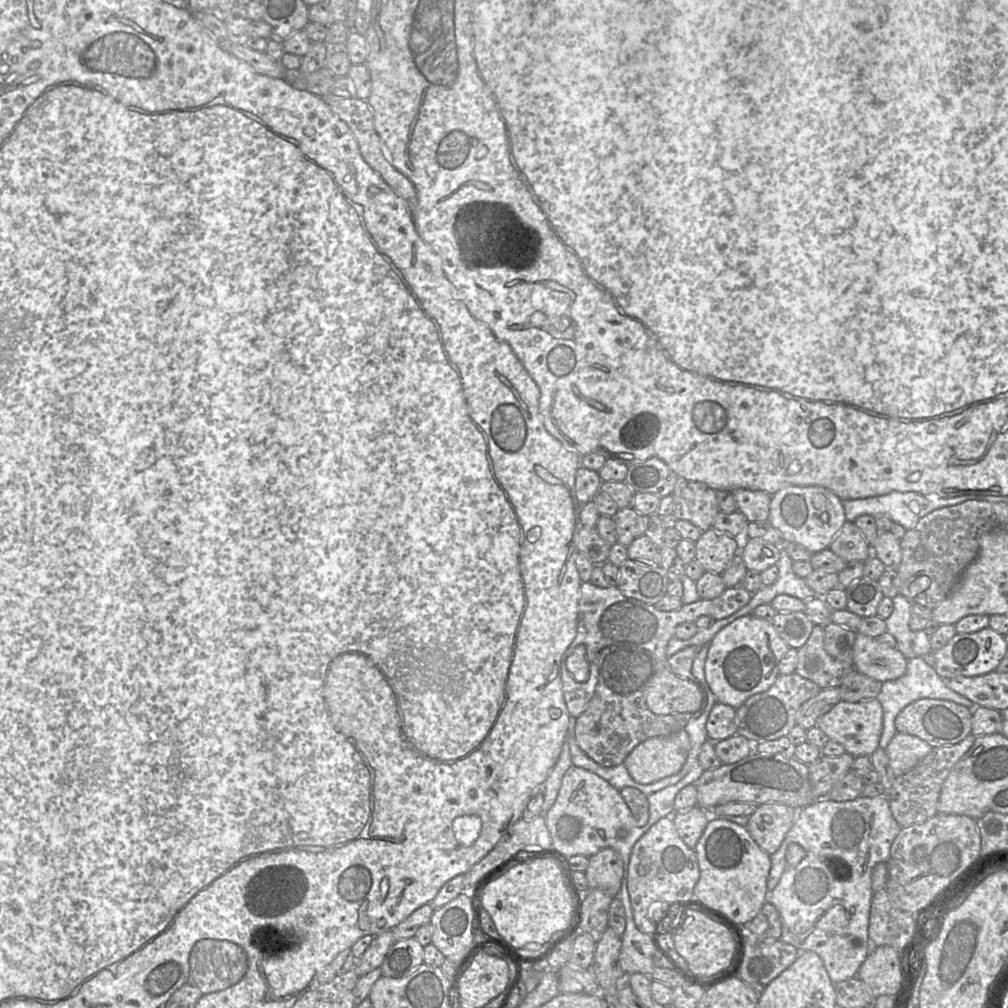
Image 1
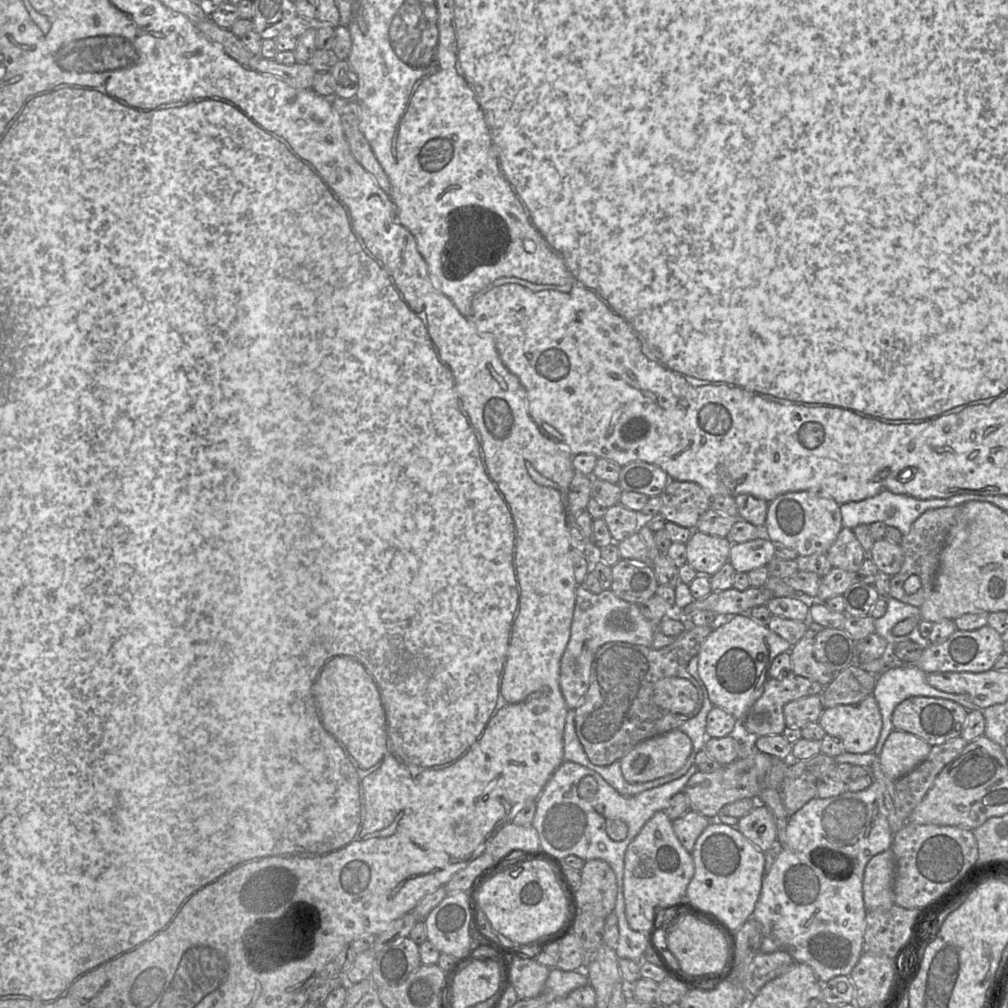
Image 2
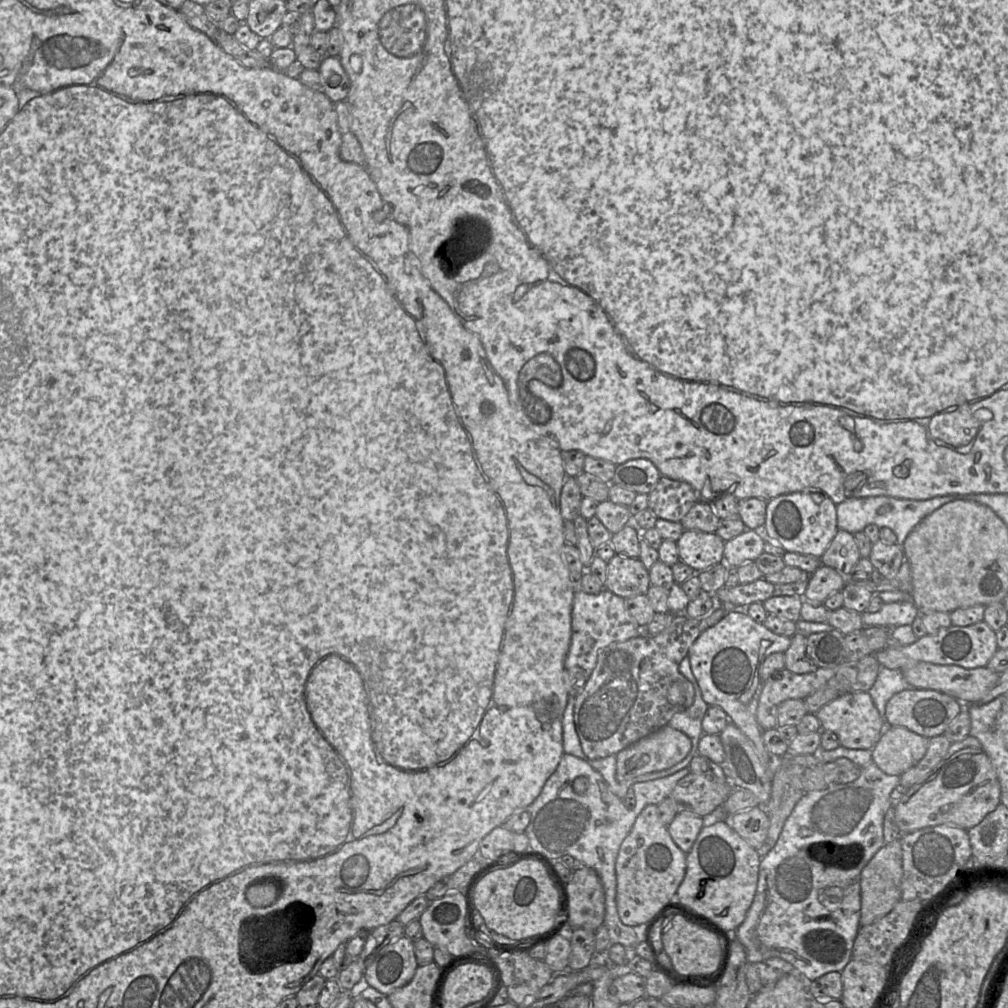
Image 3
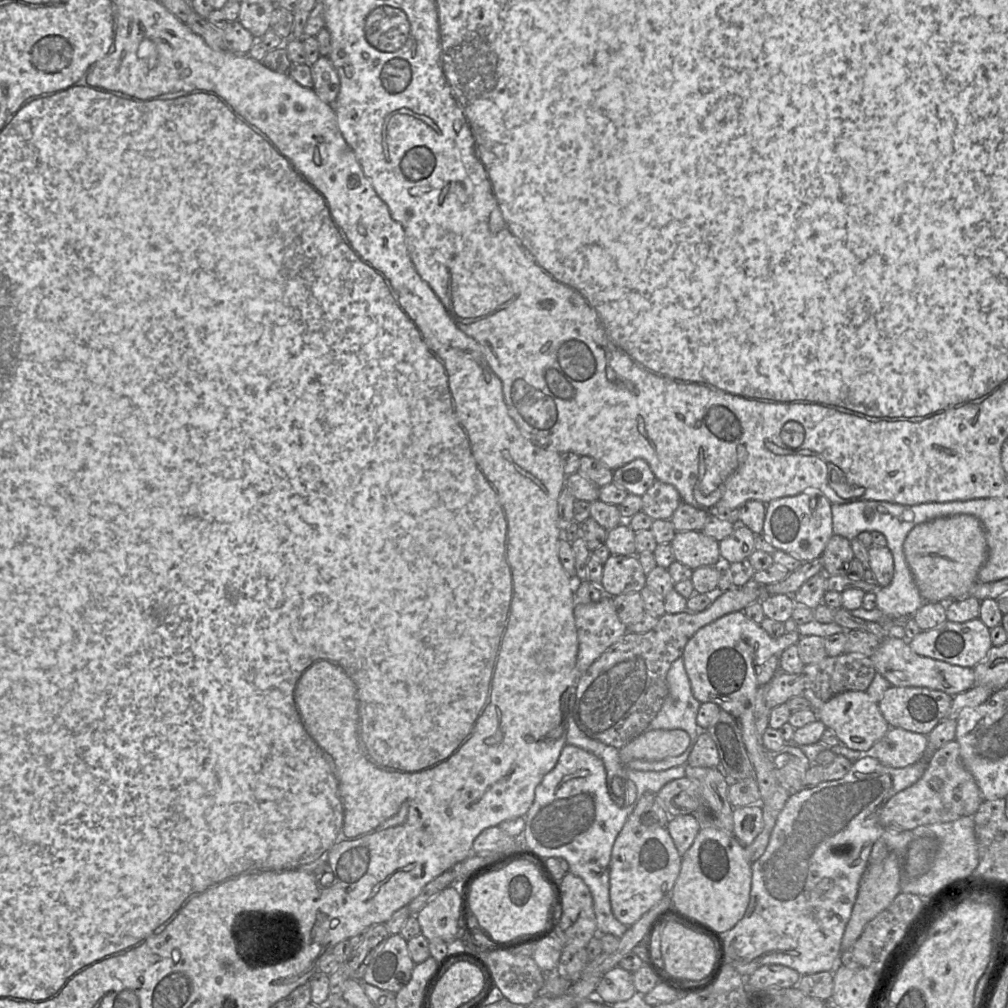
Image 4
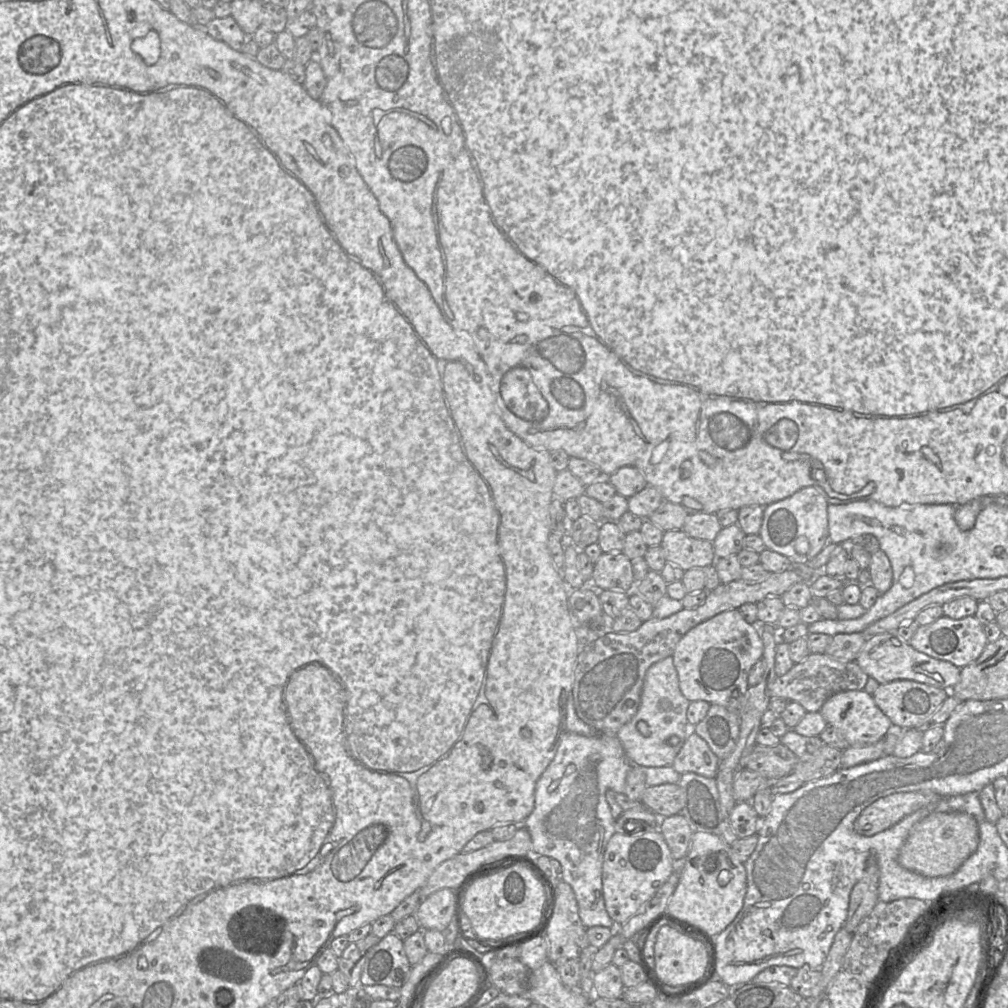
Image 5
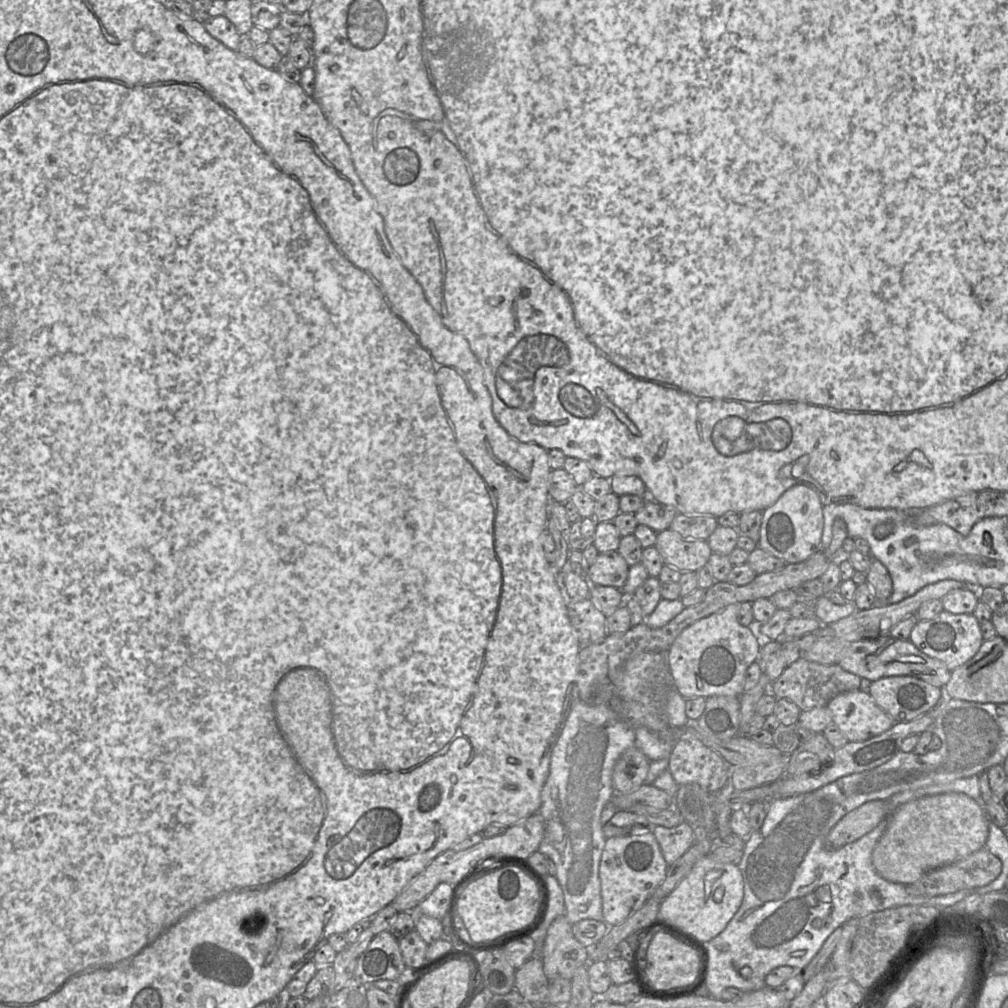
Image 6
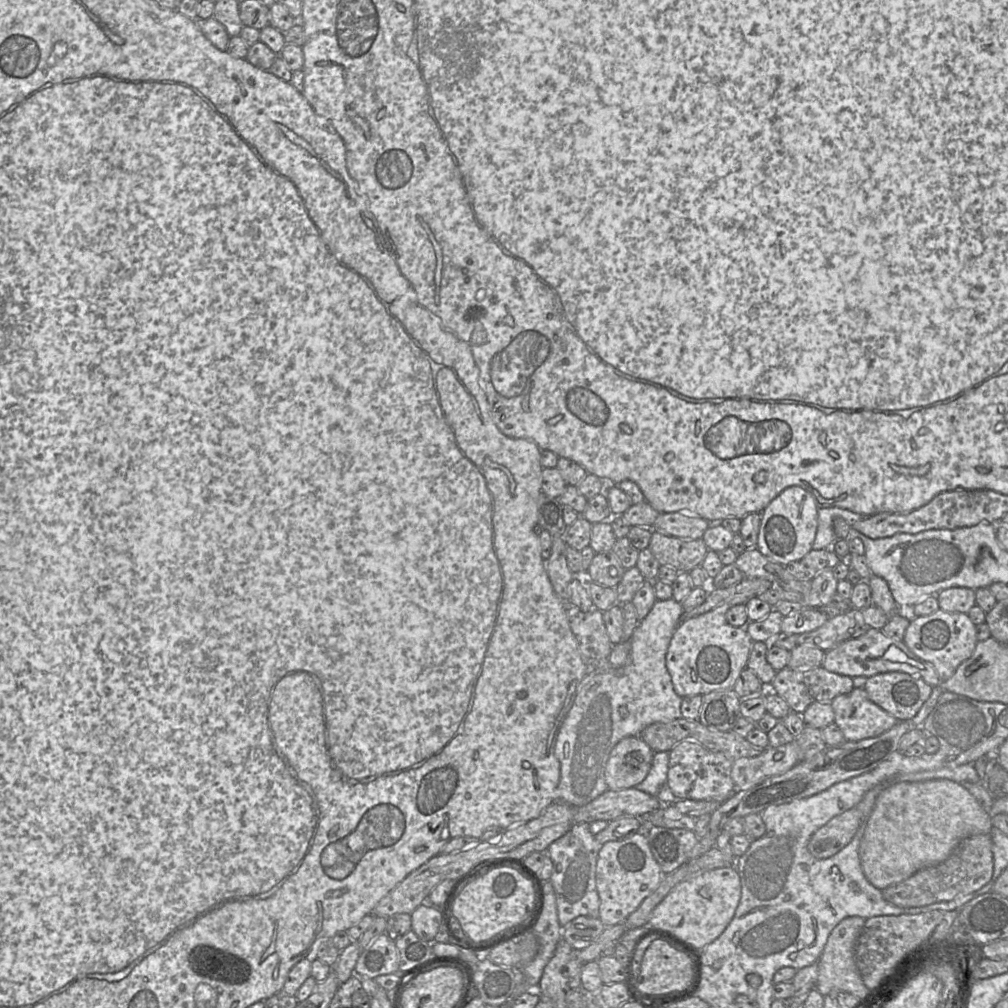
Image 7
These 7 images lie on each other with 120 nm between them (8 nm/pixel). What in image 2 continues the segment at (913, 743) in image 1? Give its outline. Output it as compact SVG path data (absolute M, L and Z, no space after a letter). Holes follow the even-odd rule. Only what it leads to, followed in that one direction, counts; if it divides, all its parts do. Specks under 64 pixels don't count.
M894 729L886 739L878 760L884 773L896 781L923 762L931 748L916 735Z

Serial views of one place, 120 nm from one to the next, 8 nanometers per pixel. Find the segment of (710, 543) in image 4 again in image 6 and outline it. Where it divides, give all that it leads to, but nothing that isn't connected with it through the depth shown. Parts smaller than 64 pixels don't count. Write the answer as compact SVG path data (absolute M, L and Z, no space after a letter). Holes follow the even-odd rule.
M666 529L657 533L655 547L663 563L679 571L698 571L712 555L706 540L688 539Z

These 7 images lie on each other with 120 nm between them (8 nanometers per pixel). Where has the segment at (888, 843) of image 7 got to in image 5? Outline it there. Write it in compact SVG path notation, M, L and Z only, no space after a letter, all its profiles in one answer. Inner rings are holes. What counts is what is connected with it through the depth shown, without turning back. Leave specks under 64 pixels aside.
M933 812L910 830L898 855L899 864L926 877L948 876L977 850L979 829L975 818L966 812Z

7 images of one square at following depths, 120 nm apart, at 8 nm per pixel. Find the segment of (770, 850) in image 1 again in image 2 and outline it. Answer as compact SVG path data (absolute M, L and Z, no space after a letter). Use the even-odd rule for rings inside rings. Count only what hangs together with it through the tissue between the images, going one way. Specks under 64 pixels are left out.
M757 805L739 818L737 829L760 851L765 853L777 839L776 826L770 810Z

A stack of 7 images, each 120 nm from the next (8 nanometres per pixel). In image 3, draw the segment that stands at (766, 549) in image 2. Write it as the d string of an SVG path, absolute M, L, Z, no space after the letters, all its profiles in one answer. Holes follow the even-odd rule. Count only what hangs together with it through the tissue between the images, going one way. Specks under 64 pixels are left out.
M746 529L738 536L725 542L724 562L730 567L755 561L764 552L765 536L762 531Z

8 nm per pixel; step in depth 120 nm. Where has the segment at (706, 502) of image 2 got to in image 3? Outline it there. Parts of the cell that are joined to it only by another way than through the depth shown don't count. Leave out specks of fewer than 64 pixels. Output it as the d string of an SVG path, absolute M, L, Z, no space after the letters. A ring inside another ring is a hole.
M661 476L648 495L648 508L658 519L680 522L697 503L692 486Z

